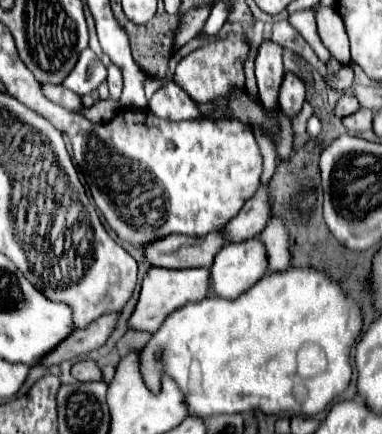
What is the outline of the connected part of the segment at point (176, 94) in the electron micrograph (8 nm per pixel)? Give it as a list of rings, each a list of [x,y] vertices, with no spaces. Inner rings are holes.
[[[167,83],[163,85],[155,95],[153,99],[149,101],[147,105],[153,113],[161,115],[161,117],[167,117],[167,119],[193,119],[199,115],[193,99],[183,93],[183,89],[175,87],[175,83]]]

